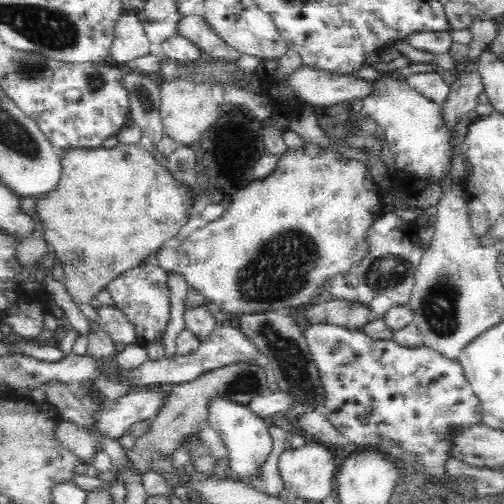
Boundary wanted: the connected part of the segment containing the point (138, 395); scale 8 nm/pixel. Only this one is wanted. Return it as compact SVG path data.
M170 381L165 384L131 388L128 394L110 403L110 408L102 414L96 414L98 427L116 437L122 437L123 432L138 422L153 420L160 412L162 406L168 402L168 396L174 388Z

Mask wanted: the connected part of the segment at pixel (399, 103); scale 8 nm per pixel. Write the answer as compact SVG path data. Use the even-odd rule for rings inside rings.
M383 77L376 80L376 94L366 100L352 100L350 107L366 113L376 122L380 131L379 137L384 136L382 164L388 171L392 186L402 197L416 198L426 188L435 184L442 185L451 177L450 169L456 152L450 143L449 130L441 114L441 107L426 99L416 90L412 90L404 77Z

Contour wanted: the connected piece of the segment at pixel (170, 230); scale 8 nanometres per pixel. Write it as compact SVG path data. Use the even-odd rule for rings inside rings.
M118 141L112 148L102 148L101 146L96 149L88 150L68 150L63 153L63 171L61 172L61 182L57 192L50 194L48 197L36 202L36 208L39 208L40 221L44 225L45 240L48 245L56 251L56 257L59 259L62 268L64 269L64 284L66 287L66 294L70 296L70 302L76 304L77 307L82 304L91 304L91 300L94 299L98 293L106 288L107 284L118 278L120 274L127 270L140 266L152 253L160 251L166 242L171 238L176 238L182 230L182 226L186 222L190 222L190 218L194 216L194 206L198 201L204 199L207 201L208 194L210 194L210 188L202 186L195 190L193 186L190 186L188 182L176 178L170 170L166 170L167 167L162 166L158 160L154 160L152 151L144 148L142 142L123 143Z

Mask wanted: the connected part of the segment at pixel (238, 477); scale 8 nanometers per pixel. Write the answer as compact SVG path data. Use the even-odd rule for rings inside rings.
M216 400L210 406L207 422L216 429L220 438L224 441L228 457L227 469L232 474L233 480L242 484L262 480L262 476L264 476L262 468L264 468L264 463L274 450L270 430L263 423L263 419L252 414L246 405Z

